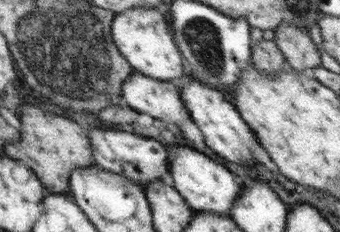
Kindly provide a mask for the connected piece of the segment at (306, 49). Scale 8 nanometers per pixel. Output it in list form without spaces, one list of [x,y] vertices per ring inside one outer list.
[[[282,23],[275,31],[274,41],[285,55],[287,67],[304,73],[321,65],[317,46],[306,29],[300,29],[292,23]]]

